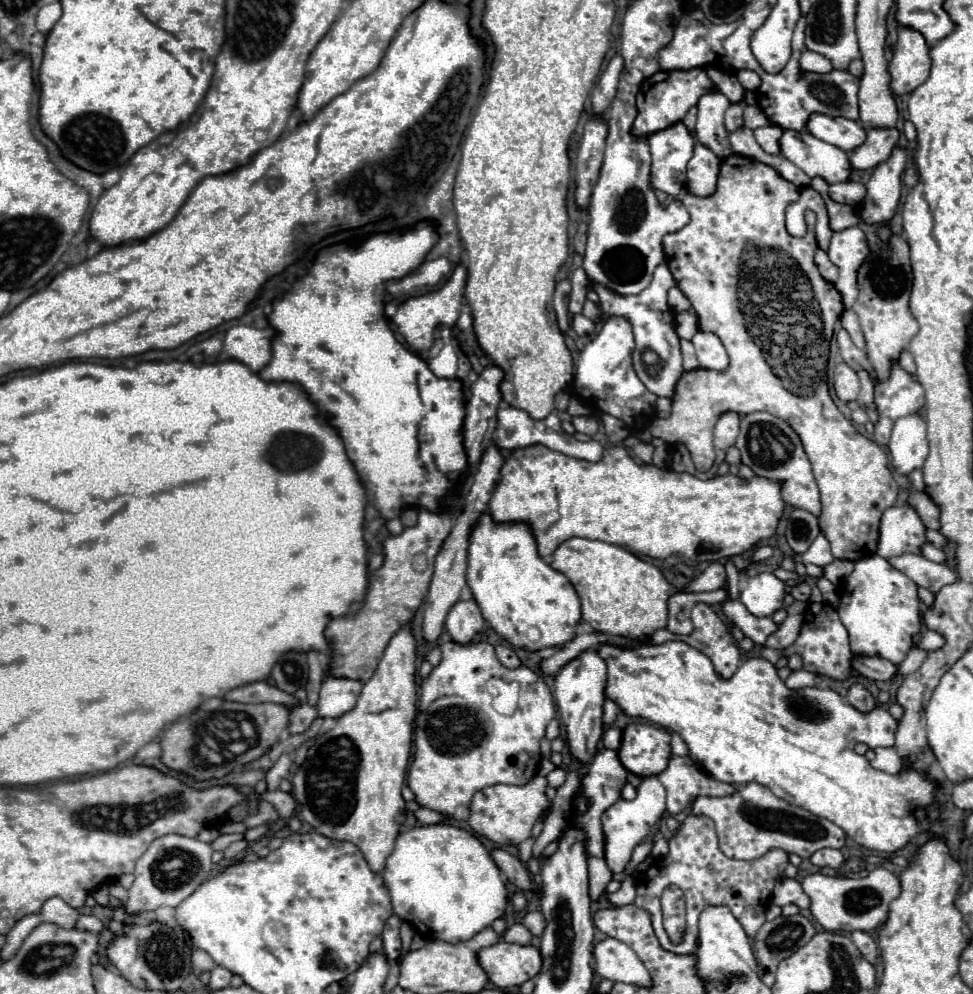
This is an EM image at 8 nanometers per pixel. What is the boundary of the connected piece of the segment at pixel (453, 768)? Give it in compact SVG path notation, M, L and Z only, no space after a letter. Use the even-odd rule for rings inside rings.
M444 642L440 650L442 650L440 664L434 666L432 672L420 684L422 712L418 704L416 728L413 732L413 756L415 757L408 768L408 786L422 808L428 808L444 814L446 818L464 822L468 820L468 814L470 814L470 800L478 790L492 784L522 786L522 784L528 784L538 774L538 764L542 760L540 740L544 738L548 722L556 716L556 704L550 694L550 688L546 686L540 674L536 674L528 666L518 666L516 670L508 670L498 662L494 654L494 646L490 646L488 642L474 642L466 646L456 642ZM492 676L500 676L506 682L520 684L520 702L512 716L502 716L492 708L490 694L486 690L486 682Z

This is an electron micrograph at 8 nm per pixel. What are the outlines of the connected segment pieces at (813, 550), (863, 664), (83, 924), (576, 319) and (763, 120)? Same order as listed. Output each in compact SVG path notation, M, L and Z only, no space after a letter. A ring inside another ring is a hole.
M820 534L814 542L812 542L812 546L808 548L808 552L804 552L802 556L794 556L794 560L796 562L806 562L806 564L816 564L816 566L828 566L830 562L832 562L832 556L828 554L828 540ZM804 556L806 556L806 560L804 560Z
M852 656L852 668L866 680L892 680L896 676L896 666L878 656Z
M80 916L76 922L76 928L86 930L86 932L102 932L104 924L96 916Z
M576 314L576 316L572 316L572 328L574 328L574 332L578 336L586 336L586 334L592 334L594 332L594 322L588 320L582 314Z
M746 106L744 108L744 122L750 130L756 130L756 128L762 128L764 124L772 124L762 112L758 106Z

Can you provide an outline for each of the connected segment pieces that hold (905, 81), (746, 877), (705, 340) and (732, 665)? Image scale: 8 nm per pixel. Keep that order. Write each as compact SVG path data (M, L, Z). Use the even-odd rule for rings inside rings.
M900 28L894 58L888 64L890 90L894 96L912 92L928 78L930 68L930 48L920 32L910 28Z
M688 814L682 822L682 828L670 838L670 852L660 858L660 870L652 872L652 868L644 876L644 888L636 888L634 904L644 908L652 918L654 934L660 940L660 946L674 954L696 954L698 950L698 916L706 906L726 906L742 924L750 938L756 936L760 926L766 922L766 908L770 904L770 892L776 880L782 878L784 868L788 866L788 854L780 848L766 852L756 860L732 860L726 858L718 848L718 836L714 830L714 822L708 816L692 816ZM676 884L684 890L686 896L686 936L684 942L672 946L664 926L662 914L658 914L658 902L666 886Z
M696 332L696 336L692 338L692 344L696 348L696 356L700 362L700 368L706 370L724 370L728 368L728 354L726 348L722 346L720 338L716 334L710 332Z
M696 604L692 608L694 630L690 636L664 634L664 630L656 630L650 636L650 644L662 644L668 640L686 640L696 650L704 652L720 678L728 680L738 670L740 664L740 648L732 640L726 624L716 616L716 612L708 604Z

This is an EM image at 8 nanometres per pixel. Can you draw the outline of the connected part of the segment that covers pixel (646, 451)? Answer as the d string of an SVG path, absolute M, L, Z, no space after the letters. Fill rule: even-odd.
M628 436L628 438L624 440L624 444L630 446L630 448L634 450L634 454L636 454L642 462L646 462L646 464L652 462L652 452L654 452L654 446L652 446L652 444L644 444L644 442L640 442L640 440L634 438L634 436Z

